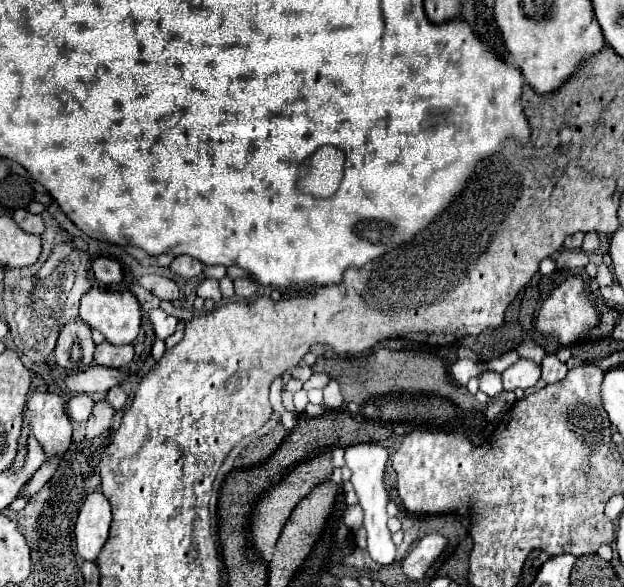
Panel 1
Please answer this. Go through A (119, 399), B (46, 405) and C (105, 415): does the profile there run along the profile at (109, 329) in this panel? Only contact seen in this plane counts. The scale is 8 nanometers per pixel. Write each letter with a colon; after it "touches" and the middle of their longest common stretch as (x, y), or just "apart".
A: apart
B: apart
C: apart

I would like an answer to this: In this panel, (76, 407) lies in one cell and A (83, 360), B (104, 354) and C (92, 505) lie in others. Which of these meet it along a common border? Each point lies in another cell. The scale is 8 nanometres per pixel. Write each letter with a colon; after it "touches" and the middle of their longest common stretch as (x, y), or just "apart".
A: apart
B: apart
C: apart

